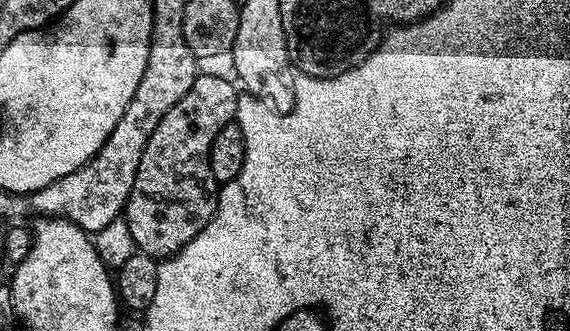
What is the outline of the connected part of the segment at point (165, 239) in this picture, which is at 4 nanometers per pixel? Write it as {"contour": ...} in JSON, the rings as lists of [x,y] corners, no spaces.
{"contour":[[[198,74],[194,78],[194,86],[190,86],[190,90],[186,90],[186,94],[182,94],[170,110],[166,110],[166,118],[158,122],[158,130],[150,134],[150,142],[146,142],[146,150],[142,150],[142,162],[138,162],[138,174],[134,174],[134,186],[124,203],[122,219],[137,249],[148,256],[167,258],[181,252],[186,242],[193,240],[207,226],[210,218],[214,218],[218,185],[214,174],[210,174],[210,142],[214,142],[222,126],[236,119],[238,91],[237,85],[233,84],[224,76]]]}

